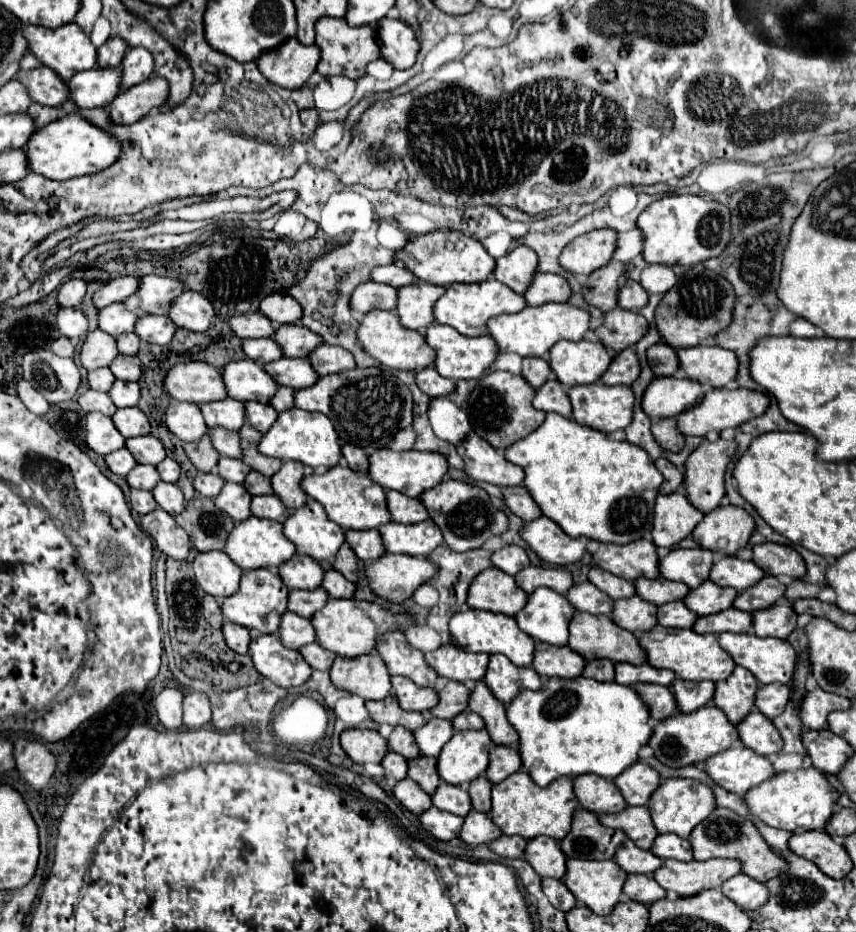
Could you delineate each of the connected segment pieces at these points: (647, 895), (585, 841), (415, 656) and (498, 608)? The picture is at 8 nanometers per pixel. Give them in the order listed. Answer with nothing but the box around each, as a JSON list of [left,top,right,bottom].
[[622,875,666,905],[560,807,624,859],[374,631,438,687],[466,567,528,615]]

